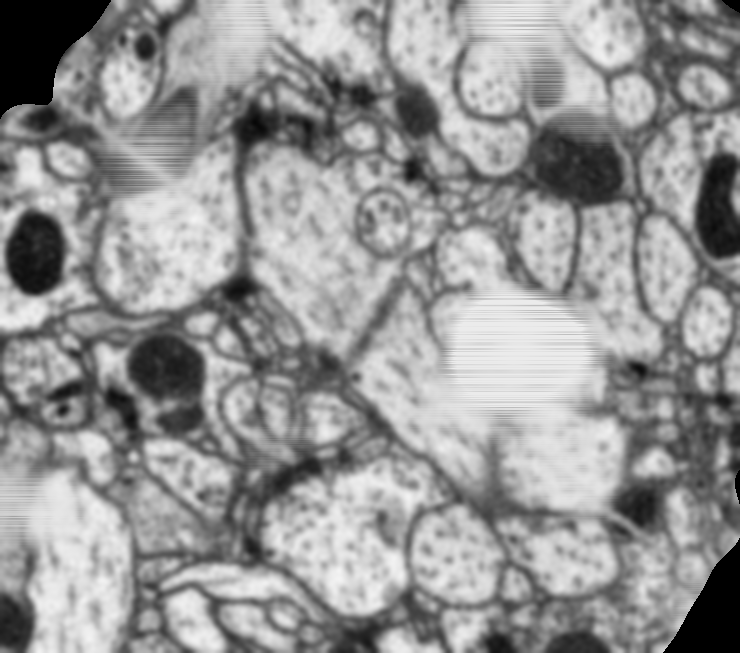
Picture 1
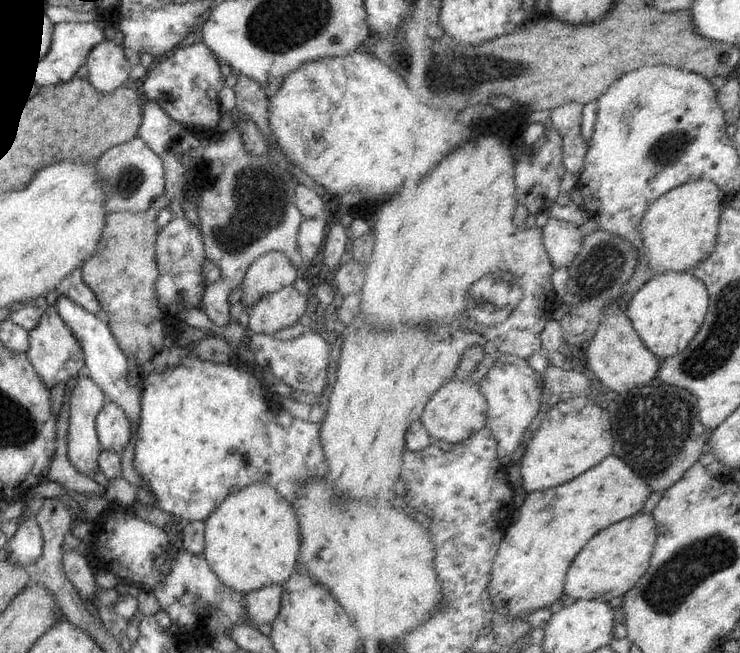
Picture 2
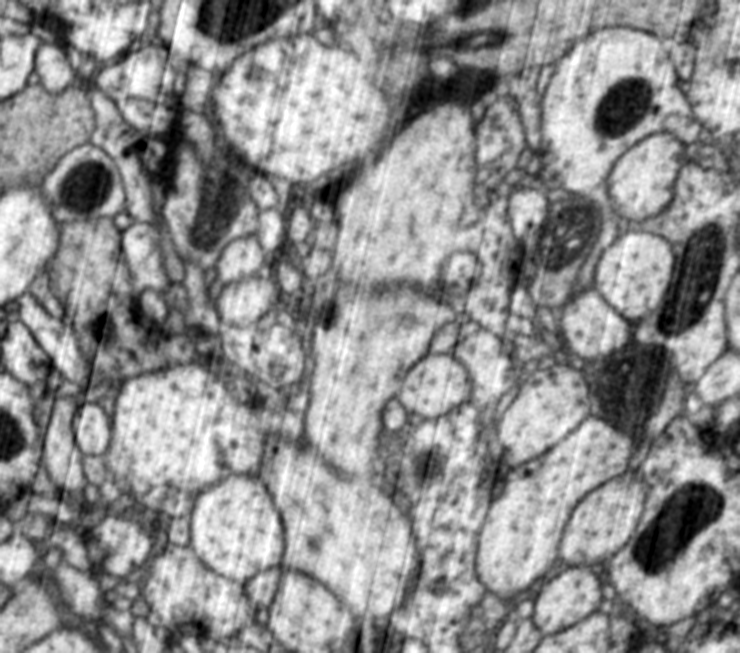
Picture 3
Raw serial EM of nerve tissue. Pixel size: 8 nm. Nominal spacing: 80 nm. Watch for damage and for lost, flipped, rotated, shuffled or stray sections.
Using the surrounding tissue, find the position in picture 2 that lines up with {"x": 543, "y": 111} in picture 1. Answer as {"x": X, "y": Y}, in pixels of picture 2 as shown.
{"x": 674, "y": 375}

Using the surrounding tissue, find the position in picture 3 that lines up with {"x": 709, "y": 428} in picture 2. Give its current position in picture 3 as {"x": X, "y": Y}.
{"x": 685, "y": 385}

